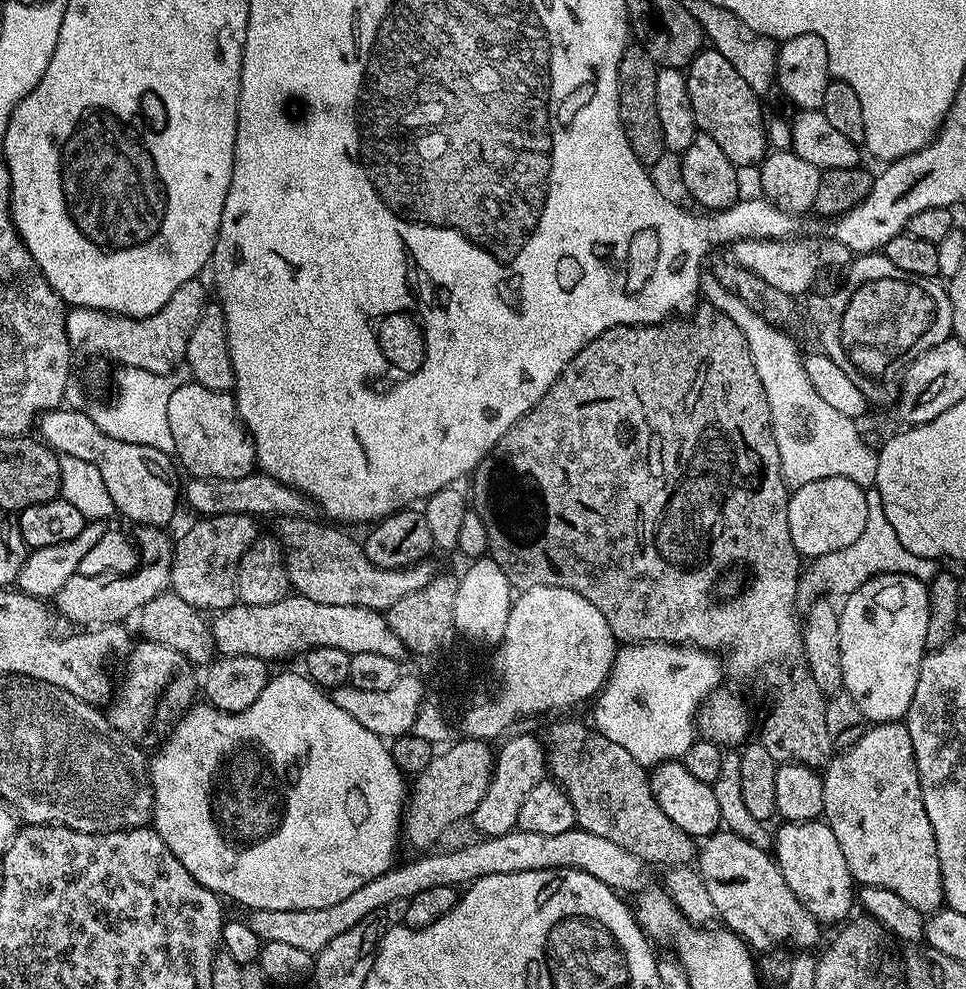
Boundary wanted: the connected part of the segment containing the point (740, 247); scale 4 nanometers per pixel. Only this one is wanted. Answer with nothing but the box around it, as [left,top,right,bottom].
[730,238,854,298]

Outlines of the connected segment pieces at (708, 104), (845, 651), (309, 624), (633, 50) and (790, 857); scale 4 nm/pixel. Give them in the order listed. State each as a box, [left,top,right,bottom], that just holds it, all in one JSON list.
[[686,46,769,165],[839,572,930,721],[210,594,406,662],[618,42,666,166],[774,819,854,925]]

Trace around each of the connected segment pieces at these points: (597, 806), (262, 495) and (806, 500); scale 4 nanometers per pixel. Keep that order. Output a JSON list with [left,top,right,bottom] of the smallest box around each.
[[546,720,698,866],[182,474,310,518],[788,478,868,558]]

